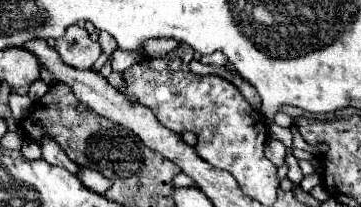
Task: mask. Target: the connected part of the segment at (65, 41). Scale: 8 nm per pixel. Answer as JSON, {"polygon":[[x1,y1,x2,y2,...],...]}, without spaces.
{"polygon":[[69,25,65,35,55,39,55,51,61,61,75,69,91,69,101,55,101,45,89,39,89,33,81,25]]}

